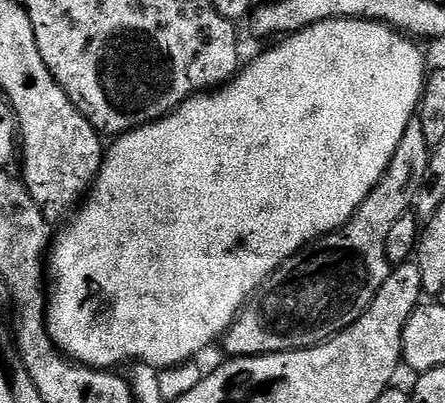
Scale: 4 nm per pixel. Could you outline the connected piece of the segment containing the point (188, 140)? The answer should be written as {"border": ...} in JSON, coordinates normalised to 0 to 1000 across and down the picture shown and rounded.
{"border":[[[764,45],[742,55],[719,55],[699,69],[681,69],[667,84],[647,87],[629,109],[607,114],[613,117],[607,124],[591,127],[553,174],[548,166],[533,191],[521,194],[503,213],[492,213],[476,228],[434,236],[409,263],[396,263],[373,293],[360,293],[330,305],[326,313],[290,323],[256,350],[263,355],[247,372],[243,365],[234,375],[227,395],[227,424],[218,429],[218,442],[209,449],[209,459],[180,514],[166,521],[153,548],[144,553],[137,568],[146,571],[133,573],[130,581],[126,573],[115,600],[115,628],[106,640],[108,658],[115,663],[115,697],[106,710],[101,792],[106,794],[115,844],[133,861],[139,878],[162,888],[169,898],[180,898],[184,908],[213,908],[222,918],[263,913],[270,898],[281,898],[288,888],[310,888],[312,896],[328,898],[335,908],[353,908],[351,913],[404,908],[407,901],[422,901],[427,893],[440,891],[438,883],[449,868],[465,866],[485,839],[490,846],[503,831],[517,801],[530,789],[533,777],[542,772],[542,762],[560,747],[562,732],[578,720],[589,700],[596,700],[647,640],[663,635],[694,603],[708,600],[726,583],[742,581],[746,571],[757,571],[771,556],[780,556],[780,546],[789,546],[789,536],[807,516],[807,506],[816,506],[820,489],[843,467],[843,457],[861,437],[865,414],[874,412],[879,387],[888,387],[888,367],[897,367],[897,347],[906,342],[906,328],[915,323],[915,308],[930,300],[946,261],[946,231],[955,216],[960,171],[955,174],[955,144],[946,136],[944,119],[937,117],[944,112],[930,97],[881,74],[876,65],[863,65],[858,55],[811,55],[802,45]]]}

